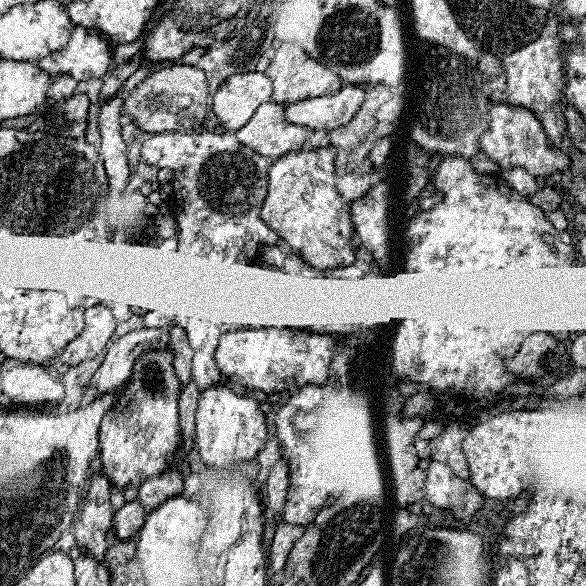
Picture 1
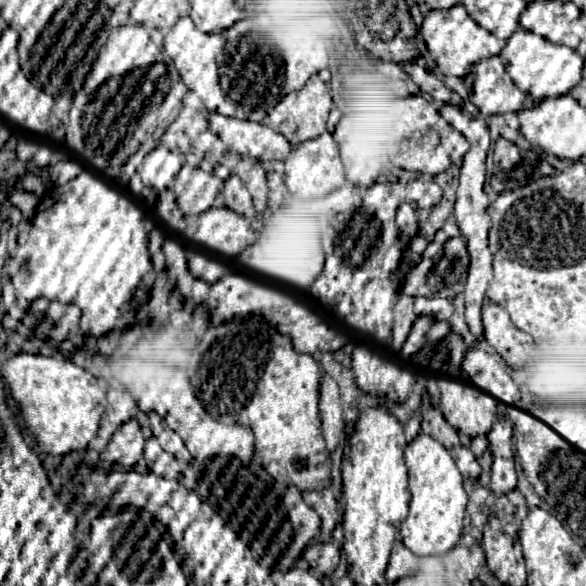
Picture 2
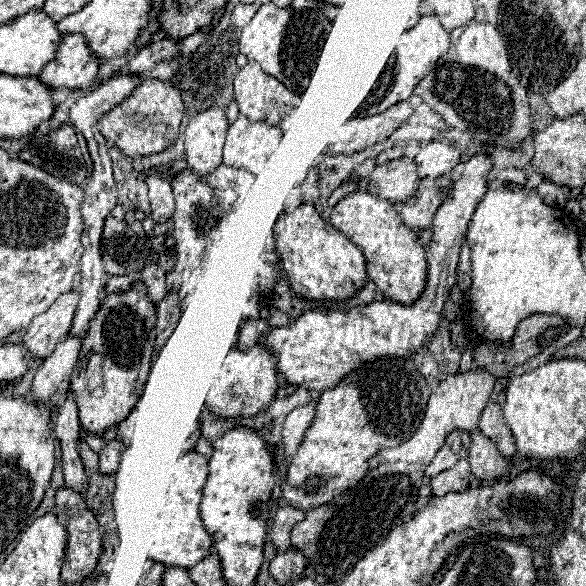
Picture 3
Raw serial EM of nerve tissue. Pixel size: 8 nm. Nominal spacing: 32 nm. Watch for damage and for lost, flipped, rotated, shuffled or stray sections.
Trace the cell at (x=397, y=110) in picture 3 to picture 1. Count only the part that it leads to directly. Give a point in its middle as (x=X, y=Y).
(x=329, y=113)

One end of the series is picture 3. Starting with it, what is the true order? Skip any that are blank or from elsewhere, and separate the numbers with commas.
3, 2, 1

